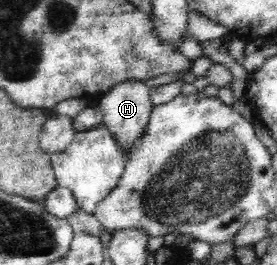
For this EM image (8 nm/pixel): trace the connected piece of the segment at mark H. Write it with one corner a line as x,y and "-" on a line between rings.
127,80
120,84
115,84
106,94
103,94
98,107
102,111
102,124
109,129
109,132
117,140
117,144
122,148
122,152
129,153
137,145
137,140
145,137
145,129
149,127
150,113
153,109
153,103
149,96
150,88
145,82
139,80

